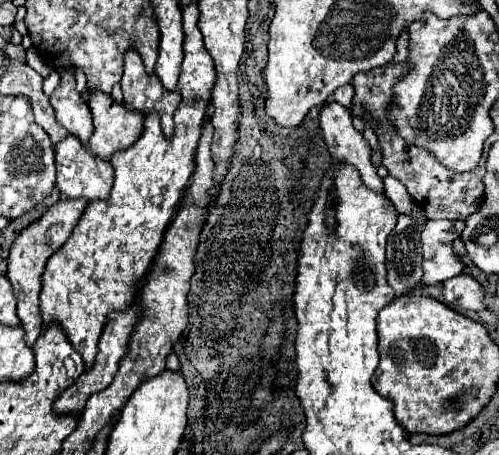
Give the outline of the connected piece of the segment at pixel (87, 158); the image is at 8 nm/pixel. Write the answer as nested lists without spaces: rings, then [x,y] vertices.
[[[68,136],[54,146],[56,150],[56,188],[66,198],[86,198],[88,202],[94,200],[108,200],[110,188],[114,182],[114,170],[110,162],[94,158],[86,146],[80,144],[76,136]]]

